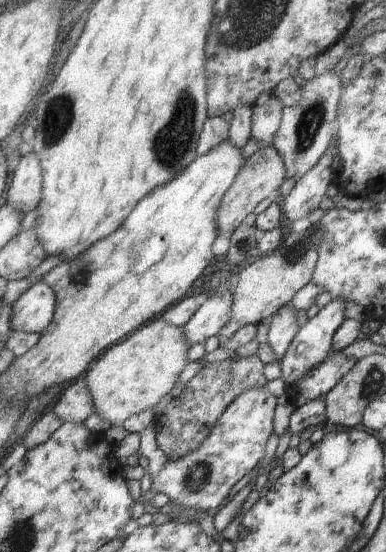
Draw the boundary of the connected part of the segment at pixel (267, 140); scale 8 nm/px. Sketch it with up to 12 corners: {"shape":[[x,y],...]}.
{"shape":[[273,94],[253,106],[251,138],[259,149],[274,144],[285,106]]}

